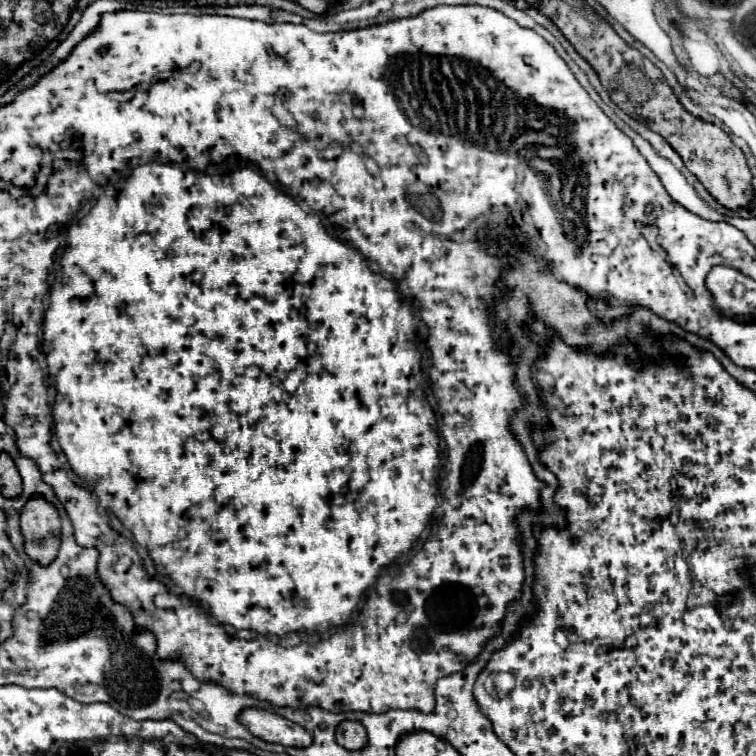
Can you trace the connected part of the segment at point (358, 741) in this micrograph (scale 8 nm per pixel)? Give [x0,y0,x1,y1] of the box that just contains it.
[336,721,368,751]

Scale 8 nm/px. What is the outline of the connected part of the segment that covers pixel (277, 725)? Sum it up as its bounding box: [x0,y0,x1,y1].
[240,709,312,747]

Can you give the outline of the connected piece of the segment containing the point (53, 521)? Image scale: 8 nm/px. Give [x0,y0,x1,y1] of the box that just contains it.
[20,495,60,567]

